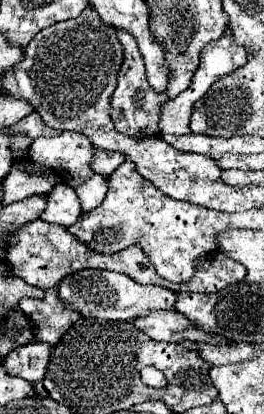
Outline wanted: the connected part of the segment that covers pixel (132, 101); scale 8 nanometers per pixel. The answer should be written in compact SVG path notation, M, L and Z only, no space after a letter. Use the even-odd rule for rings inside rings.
M116 30L118 32L118 40L124 48L124 62L120 66L118 72L118 84L116 90L112 94L112 110L110 116L114 120L114 126L118 132L132 136L132 138L150 138L158 134L158 112L162 108L162 104L168 100L164 94L154 92L154 88L150 88L148 80L146 80L146 72L144 72L144 60L142 54L136 46L134 36L130 36L124 30Z

